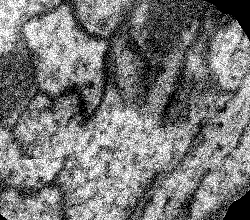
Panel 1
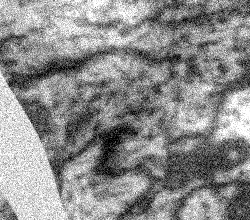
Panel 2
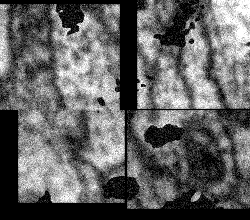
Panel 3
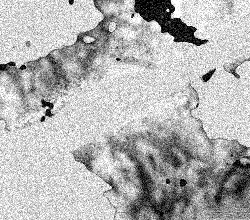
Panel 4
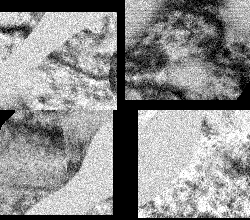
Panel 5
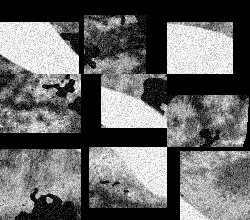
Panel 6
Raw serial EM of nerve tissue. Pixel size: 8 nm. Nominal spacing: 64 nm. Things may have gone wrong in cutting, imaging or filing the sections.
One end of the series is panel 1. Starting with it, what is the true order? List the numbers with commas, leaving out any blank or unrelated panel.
1, 2, 4, 6, 3, 5

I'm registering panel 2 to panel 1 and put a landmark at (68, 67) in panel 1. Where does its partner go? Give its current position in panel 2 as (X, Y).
(101, 178)

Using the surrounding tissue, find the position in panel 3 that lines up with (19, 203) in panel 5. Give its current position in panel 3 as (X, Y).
(65, 154)

